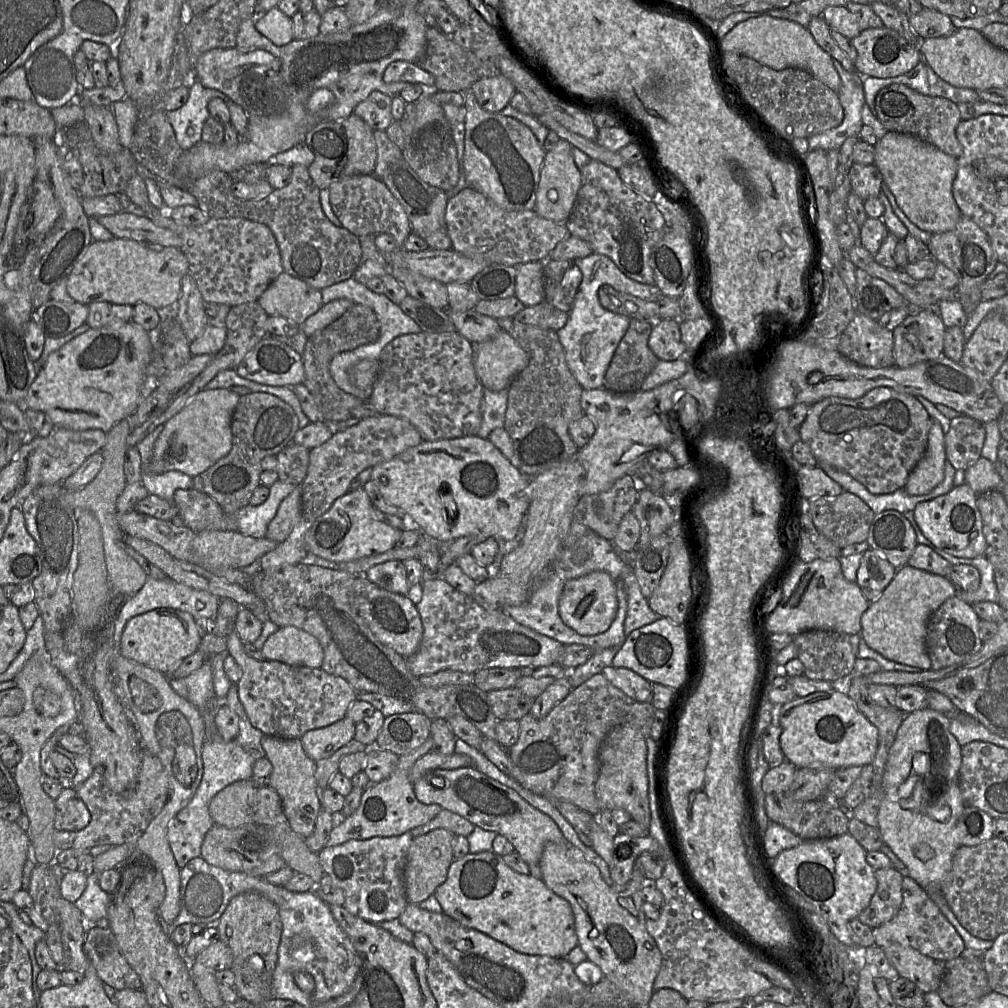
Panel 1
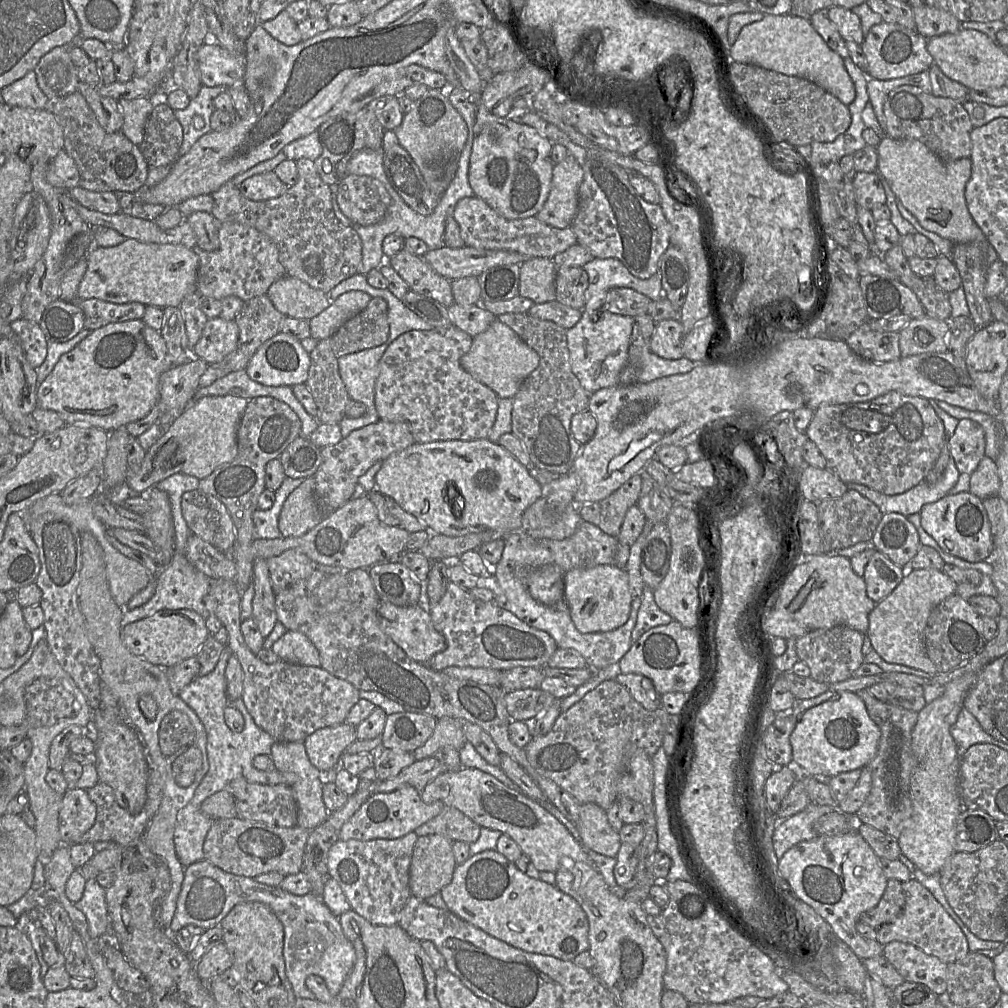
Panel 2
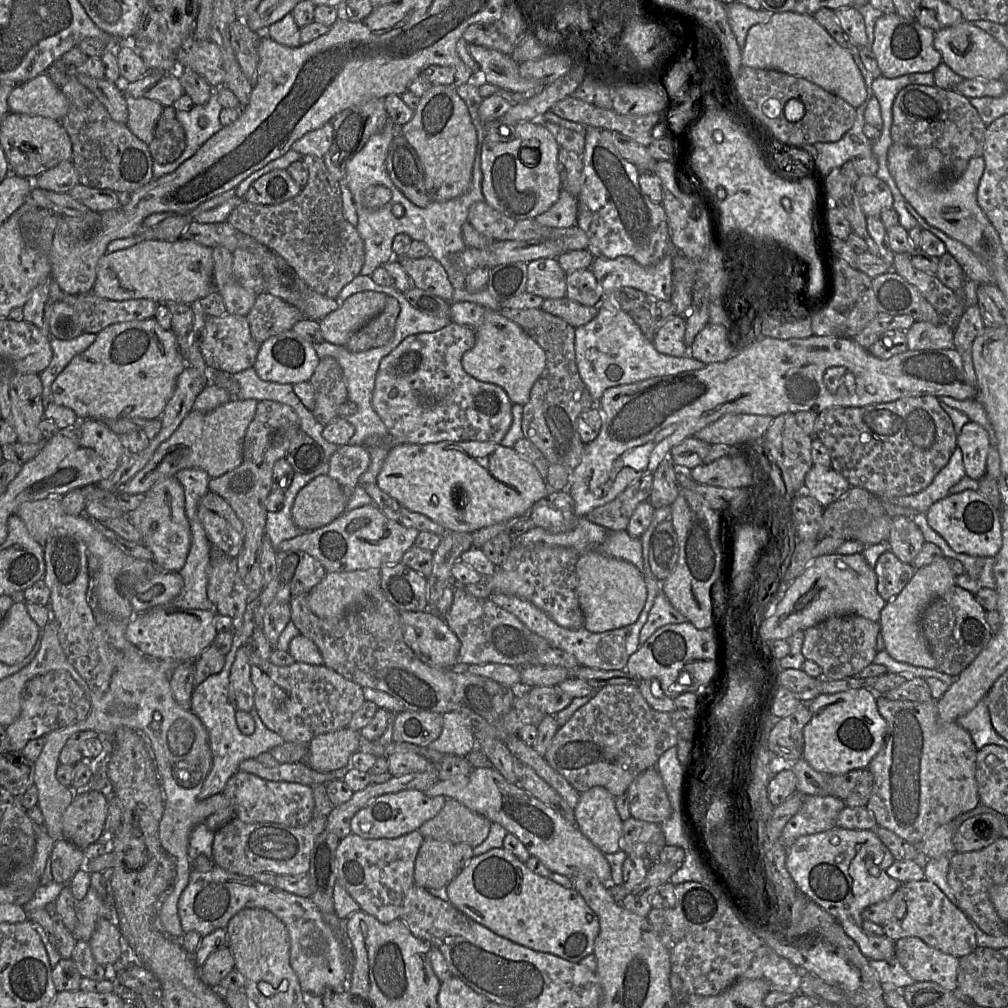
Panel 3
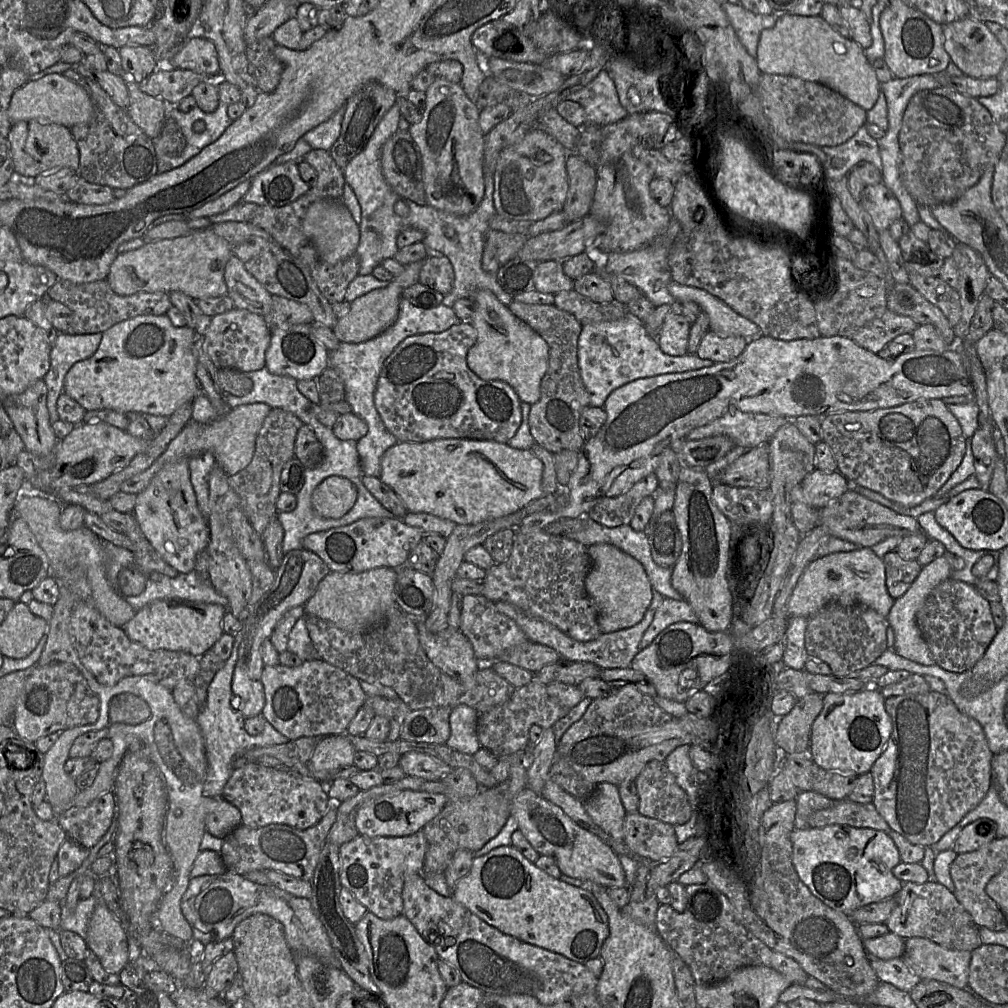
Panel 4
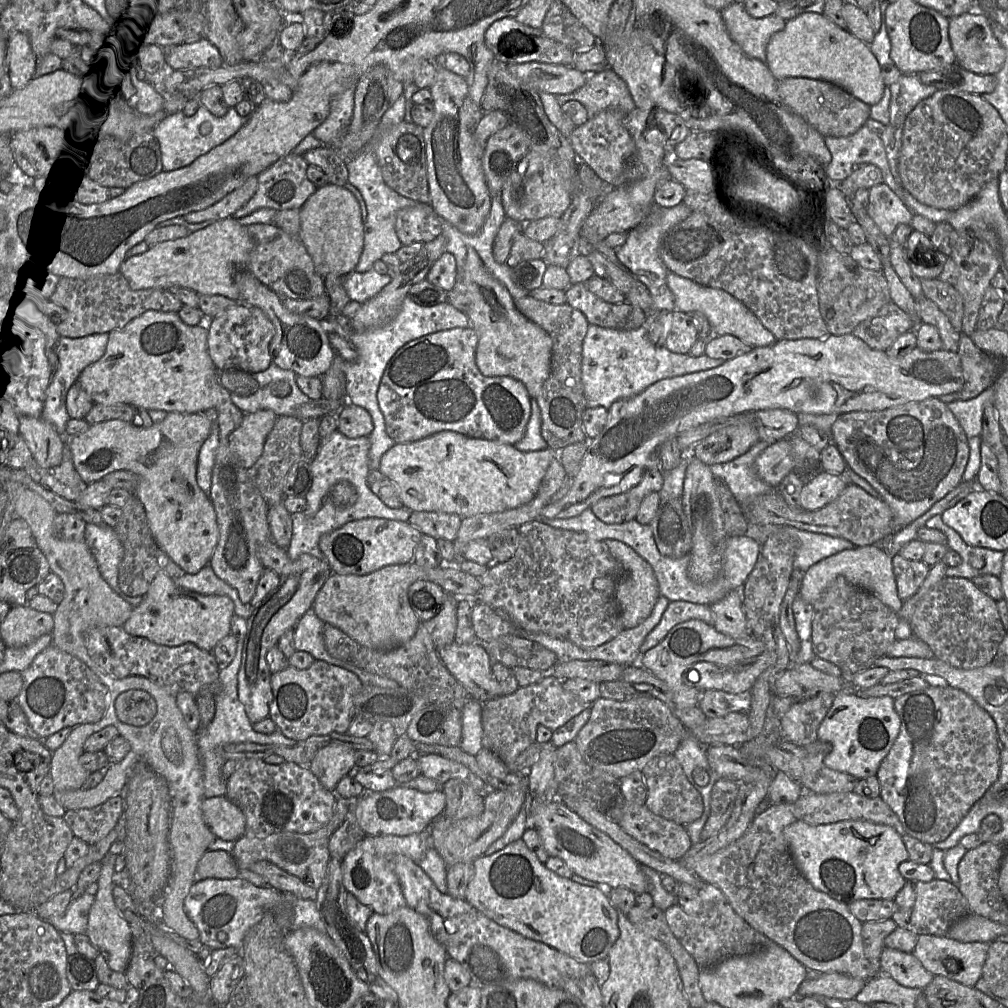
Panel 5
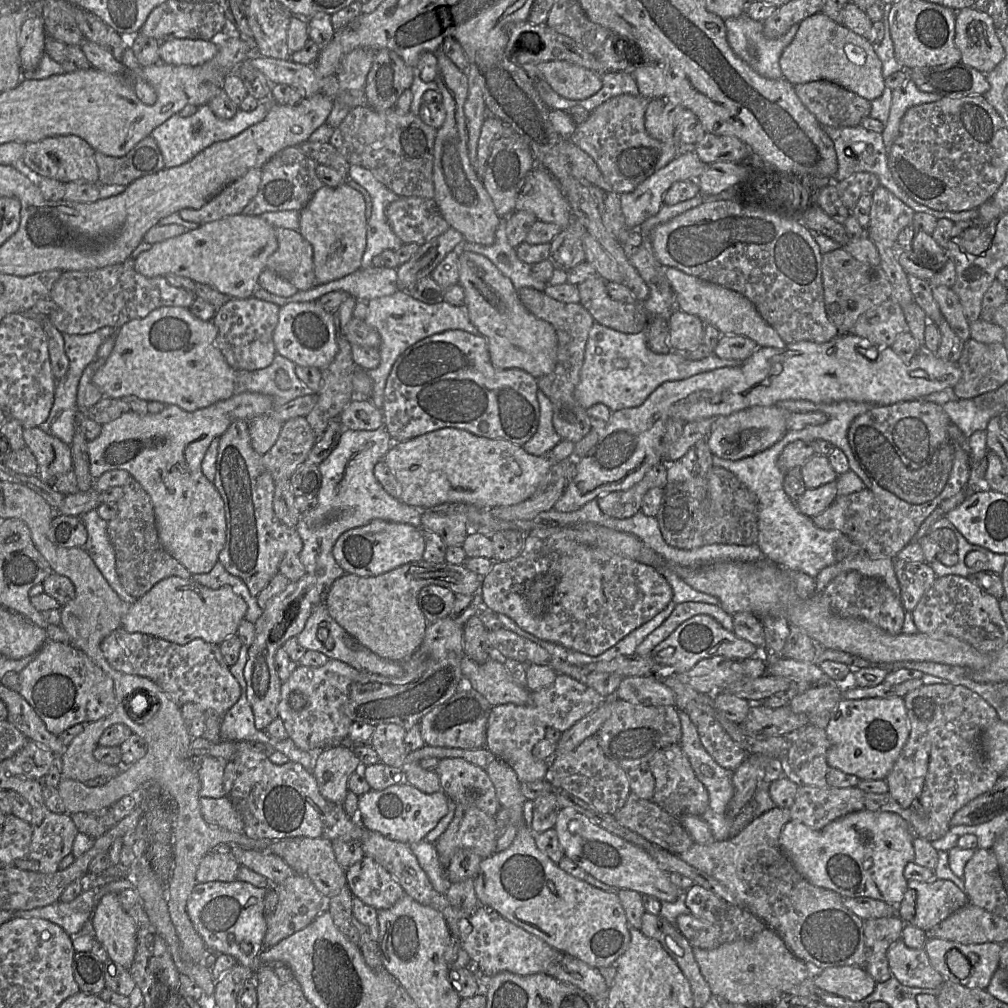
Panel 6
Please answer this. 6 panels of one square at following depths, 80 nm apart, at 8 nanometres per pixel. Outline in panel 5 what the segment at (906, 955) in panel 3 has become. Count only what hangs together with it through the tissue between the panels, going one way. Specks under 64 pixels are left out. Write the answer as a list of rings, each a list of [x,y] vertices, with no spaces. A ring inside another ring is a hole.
[[[919,935],[913,955],[934,976],[943,976],[964,986],[975,987],[982,975],[990,943],[963,943],[946,936]]]

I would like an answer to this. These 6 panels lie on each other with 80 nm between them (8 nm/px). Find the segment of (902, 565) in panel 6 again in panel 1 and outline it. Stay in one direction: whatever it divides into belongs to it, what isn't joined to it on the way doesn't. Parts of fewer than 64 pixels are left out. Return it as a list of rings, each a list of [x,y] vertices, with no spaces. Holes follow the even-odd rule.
[[[872,549],[863,553],[856,583],[869,602],[878,599],[894,578],[897,569],[879,552]]]

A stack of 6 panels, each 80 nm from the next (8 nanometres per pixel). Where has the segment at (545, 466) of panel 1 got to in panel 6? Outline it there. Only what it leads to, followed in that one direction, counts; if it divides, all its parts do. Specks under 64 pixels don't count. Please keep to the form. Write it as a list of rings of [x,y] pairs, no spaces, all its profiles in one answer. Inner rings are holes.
[[[522,288],[518,295],[523,306],[538,319],[550,323],[557,335],[557,362],[552,373],[538,379],[538,388],[552,403],[552,423],[562,440],[574,444],[582,440],[590,431],[591,425],[584,409],[575,398],[580,370],[589,331],[595,322],[591,314],[580,303],[563,303],[534,288]]]

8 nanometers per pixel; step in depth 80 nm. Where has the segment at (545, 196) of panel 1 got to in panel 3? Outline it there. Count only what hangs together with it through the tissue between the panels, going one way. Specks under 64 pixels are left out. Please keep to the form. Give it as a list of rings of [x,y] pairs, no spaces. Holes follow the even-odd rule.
[[[562,189],[558,200],[535,220],[547,227],[568,228],[576,225],[577,216],[578,198]]]

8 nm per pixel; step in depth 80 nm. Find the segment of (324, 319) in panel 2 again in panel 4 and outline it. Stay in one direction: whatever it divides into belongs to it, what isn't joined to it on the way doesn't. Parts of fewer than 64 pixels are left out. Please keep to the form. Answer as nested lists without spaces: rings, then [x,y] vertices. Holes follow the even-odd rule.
[[[418,260],[404,265],[404,270],[395,276],[389,285],[374,289],[350,302],[349,313],[338,319],[331,329],[341,343],[361,343],[374,338],[391,327],[397,320],[400,310],[400,299],[403,291],[416,284],[424,260]]]

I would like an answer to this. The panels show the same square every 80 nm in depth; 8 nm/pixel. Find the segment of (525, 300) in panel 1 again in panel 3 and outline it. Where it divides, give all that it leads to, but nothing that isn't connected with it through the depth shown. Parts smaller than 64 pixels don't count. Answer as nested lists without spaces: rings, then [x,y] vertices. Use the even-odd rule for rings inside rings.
[[[539,258],[527,263],[525,292],[546,299],[560,299],[566,295],[566,275],[556,258]]]

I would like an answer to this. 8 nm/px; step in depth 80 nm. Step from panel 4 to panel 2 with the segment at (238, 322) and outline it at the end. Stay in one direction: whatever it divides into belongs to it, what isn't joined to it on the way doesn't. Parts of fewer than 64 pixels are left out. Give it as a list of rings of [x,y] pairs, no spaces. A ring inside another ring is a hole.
[[[211,318],[202,332],[199,341],[193,347],[196,357],[207,364],[221,361],[237,348],[239,328],[234,320]]]

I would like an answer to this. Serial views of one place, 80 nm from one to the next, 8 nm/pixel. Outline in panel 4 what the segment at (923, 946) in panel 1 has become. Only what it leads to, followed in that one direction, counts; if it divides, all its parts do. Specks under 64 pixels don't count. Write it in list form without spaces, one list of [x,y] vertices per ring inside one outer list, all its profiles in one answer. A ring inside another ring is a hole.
[[[936,881],[919,884],[904,882],[894,896],[894,908],[885,921],[889,932],[904,939],[922,937],[947,949],[973,951],[982,945],[978,925],[957,900],[954,893]]]

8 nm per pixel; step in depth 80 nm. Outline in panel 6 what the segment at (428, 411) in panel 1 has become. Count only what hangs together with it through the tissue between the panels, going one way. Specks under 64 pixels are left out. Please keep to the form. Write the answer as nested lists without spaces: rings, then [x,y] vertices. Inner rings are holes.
[[[448,330],[420,340],[407,348],[394,362],[384,389],[382,406],[384,427],[394,443],[401,443],[442,428],[457,428],[470,432],[476,436],[507,440],[513,444],[522,446],[533,437],[538,428],[540,414],[537,399],[538,391],[538,380],[527,372],[519,369],[496,369],[490,361],[487,340],[483,336],[473,335],[463,330]]]

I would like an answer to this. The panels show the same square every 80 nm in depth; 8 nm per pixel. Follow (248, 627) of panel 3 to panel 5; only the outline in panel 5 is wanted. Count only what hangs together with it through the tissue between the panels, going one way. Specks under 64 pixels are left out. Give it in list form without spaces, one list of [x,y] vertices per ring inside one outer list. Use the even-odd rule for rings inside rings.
[[[237,639],[237,648],[232,662],[222,666],[219,671],[218,689],[214,694],[215,714],[213,720],[206,726],[202,726],[197,733],[197,744],[203,765],[203,798],[225,796],[226,783],[222,775],[222,767],[226,760],[221,756],[221,746],[230,743],[253,742],[257,744],[270,744],[282,746],[294,746],[297,741],[286,737],[279,729],[271,734],[256,732],[250,722],[244,705],[237,694],[238,671],[241,665],[244,642]]]

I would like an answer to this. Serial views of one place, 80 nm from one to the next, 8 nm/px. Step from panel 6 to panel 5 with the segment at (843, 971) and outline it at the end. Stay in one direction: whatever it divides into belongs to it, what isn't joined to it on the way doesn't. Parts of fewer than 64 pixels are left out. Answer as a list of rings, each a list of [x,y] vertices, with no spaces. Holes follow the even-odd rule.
[[[822,973],[818,979],[803,981],[796,997],[820,995],[841,1000],[855,999],[865,987],[865,980],[842,973]]]

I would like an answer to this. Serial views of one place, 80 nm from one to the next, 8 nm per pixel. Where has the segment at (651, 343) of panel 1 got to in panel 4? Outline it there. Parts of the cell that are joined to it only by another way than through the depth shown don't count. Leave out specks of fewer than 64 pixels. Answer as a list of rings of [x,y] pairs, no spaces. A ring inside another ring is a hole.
[[[675,310],[666,320],[657,342],[660,349],[671,356],[687,354],[691,323],[679,311]]]

